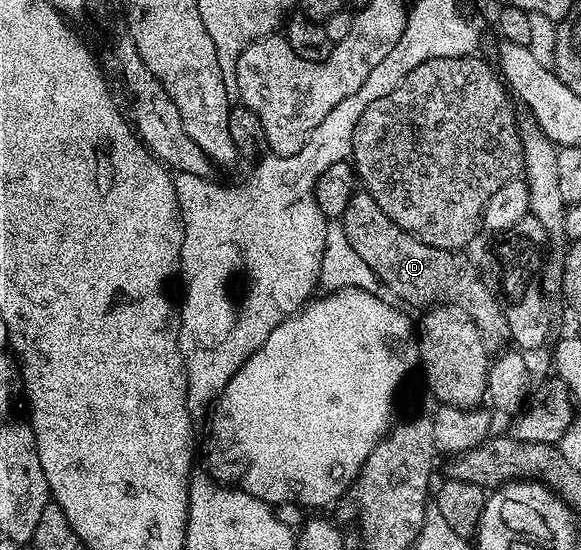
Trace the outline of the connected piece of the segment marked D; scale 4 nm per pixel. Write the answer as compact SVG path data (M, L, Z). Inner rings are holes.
M358 192L350 200L346 208L343 219L346 237L350 240L350 245L358 252L366 264L373 270L373 276L376 277L377 283L382 287L385 286L392 294L397 294L401 298L399 301L413 302L419 308L431 308L434 306L457 306L478 324L478 332L482 332L482 344L490 352L500 352L512 342L510 327L507 324L506 312L501 306L501 299L493 293L491 287L484 281L478 266L467 258L467 253L458 250L443 250L434 248L422 240L415 238L410 232L406 232L370 196L367 192Z

